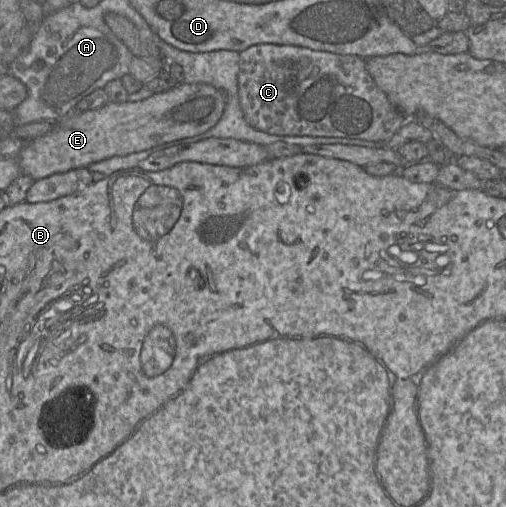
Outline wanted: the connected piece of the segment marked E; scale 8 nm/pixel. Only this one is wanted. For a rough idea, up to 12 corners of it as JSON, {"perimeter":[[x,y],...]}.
{"perimeter":[[181,83],[73,111],[26,141],[39,180],[214,127],[224,90]]}

